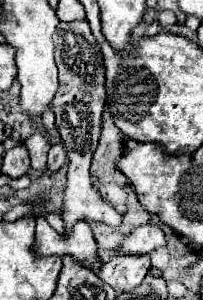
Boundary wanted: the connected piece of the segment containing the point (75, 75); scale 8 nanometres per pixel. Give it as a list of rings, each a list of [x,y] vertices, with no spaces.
[[[73,21],[73,23],[59,23],[53,35],[55,41],[55,63],[59,69],[59,89],[53,99],[53,113],[55,125],[63,139],[69,157],[69,173],[67,173],[67,187],[65,187],[65,207],[63,207],[63,223],[65,233],[69,235],[71,227],[83,218],[92,218],[111,227],[119,227],[121,215],[117,213],[107,201],[91,185],[91,159],[97,149],[99,133],[101,133],[101,113],[105,107],[107,91],[105,91],[105,65],[103,55],[97,39],[93,37],[87,21]]]

